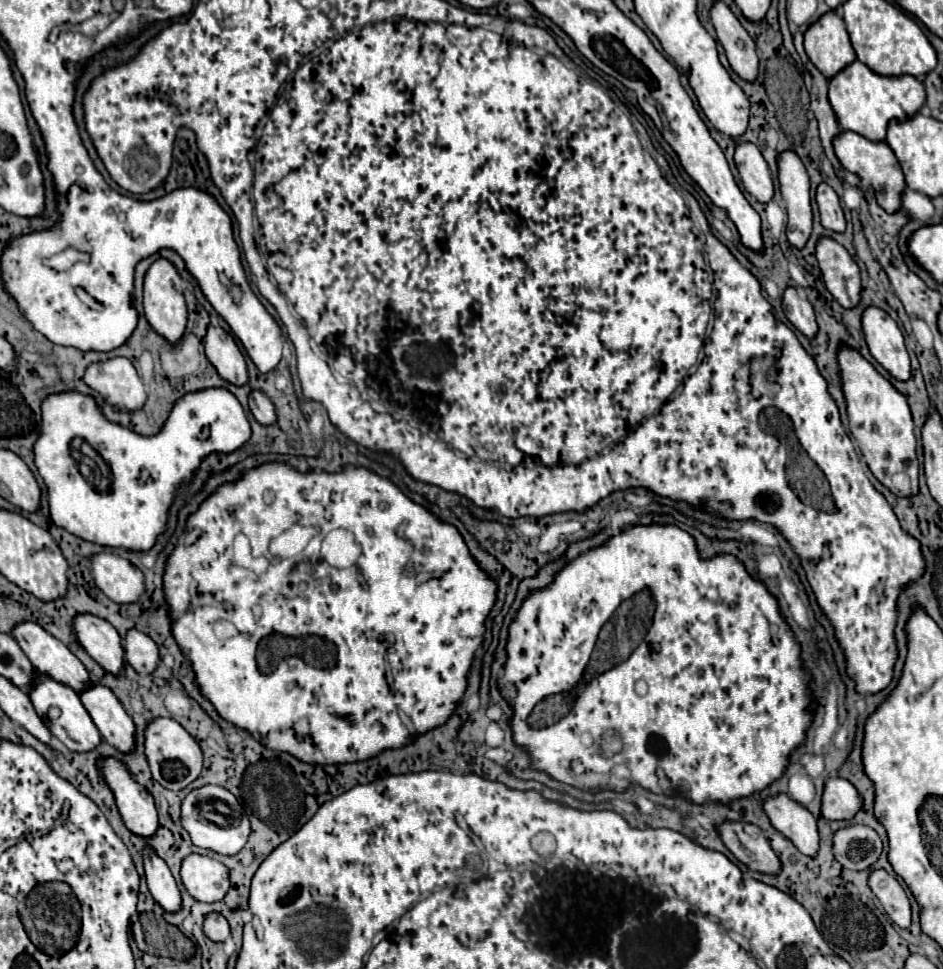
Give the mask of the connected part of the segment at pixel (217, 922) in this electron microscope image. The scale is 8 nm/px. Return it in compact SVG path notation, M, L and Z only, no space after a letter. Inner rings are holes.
M219 913L207 915L205 923L203 923L203 929L205 929L205 935L211 941L227 941L231 937L231 927L229 927L227 919Z

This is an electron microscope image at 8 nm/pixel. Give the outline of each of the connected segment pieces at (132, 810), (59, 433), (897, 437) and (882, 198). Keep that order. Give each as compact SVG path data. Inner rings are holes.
M115 759L99 761L107 785L115 793L117 809L123 817L125 827L137 837L153 837L159 829L159 817L151 793L139 785L127 769Z
M223 387L205 389L199 393L187 393L179 399L163 425L153 437L137 435L121 425L103 419L93 397L81 393L49 395L43 401L43 433L35 443L35 465L49 491L49 511L57 527L69 533L113 549L149 551L157 537L165 533L167 513L173 505L177 489L193 481L203 457L211 453L233 453L251 439L251 425L245 417L242 405ZM103 461L109 471L103 471Z
M855 349L839 351L839 367L843 377L843 393L847 399L851 435L855 437L871 473L889 491L893 491L897 497L903 497L903 493L893 485L893 477L905 471L911 481L911 495L917 495L919 493L917 439L913 433L913 417L907 399L883 375L879 375L867 359L855 353Z
M841 131L839 135L833 137L833 147L835 147L835 155L841 161L841 165L847 171L859 175L865 183L869 183L875 189L877 203L887 213L893 213L901 207L901 193L905 189L905 181L903 181L903 173L899 169L899 161L895 161L895 153L891 153L891 149L885 141L869 141L859 133Z

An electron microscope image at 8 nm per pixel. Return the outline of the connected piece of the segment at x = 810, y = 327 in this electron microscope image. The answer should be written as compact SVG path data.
M789 287L783 295L783 311L785 311L785 317L807 337L807 339L813 339L819 331L819 325L815 321L815 311L811 307L811 303L807 299L801 299L799 293Z

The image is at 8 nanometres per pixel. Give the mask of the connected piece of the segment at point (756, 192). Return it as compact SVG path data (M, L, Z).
M741 143L735 151L735 165L745 191L749 191L759 203L769 203L775 195L775 185L761 151L753 143Z

